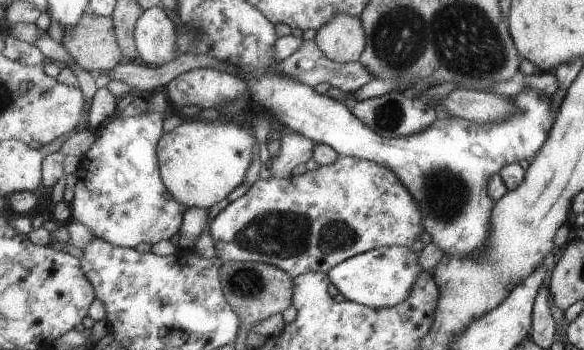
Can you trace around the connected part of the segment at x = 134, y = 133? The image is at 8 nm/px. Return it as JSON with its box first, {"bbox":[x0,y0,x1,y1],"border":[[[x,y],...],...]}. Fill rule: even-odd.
{"bbox":[72,93,188,248],"border":[[[155,93],[148,101],[148,109],[140,115],[113,118],[105,128],[96,131],[96,141],[92,149],[80,158],[80,166],[76,172],[72,219],[87,225],[96,238],[125,248],[133,248],[140,243],[154,245],[162,239],[172,239],[183,226],[188,209],[164,183],[157,154],[157,145],[164,135],[164,121],[168,117],[170,103],[162,93]]]}

